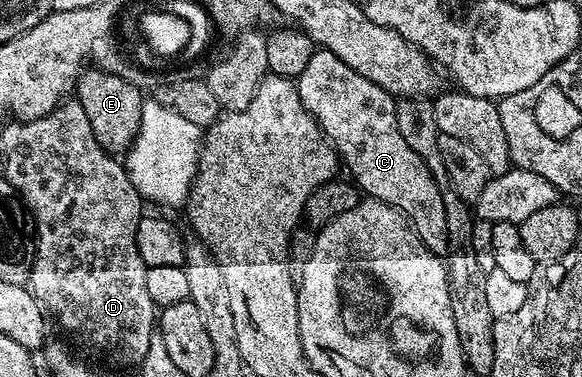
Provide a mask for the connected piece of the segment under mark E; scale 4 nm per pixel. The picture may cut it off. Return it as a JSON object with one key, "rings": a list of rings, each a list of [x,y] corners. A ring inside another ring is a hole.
{"rings":[[[94,65],[80,71],[73,91],[81,109],[85,109],[85,117],[89,117],[93,137],[97,137],[97,141],[107,151],[112,153],[126,152],[134,143],[135,138],[139,136],[144,92],[133,86],[122,75],[100,71]]]}

